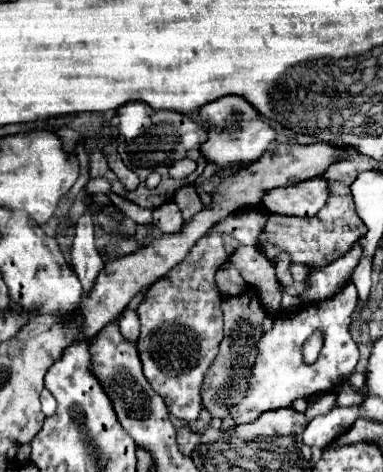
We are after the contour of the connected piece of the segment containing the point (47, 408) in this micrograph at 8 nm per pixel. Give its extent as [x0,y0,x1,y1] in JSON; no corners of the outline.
[40,390,56,416]

